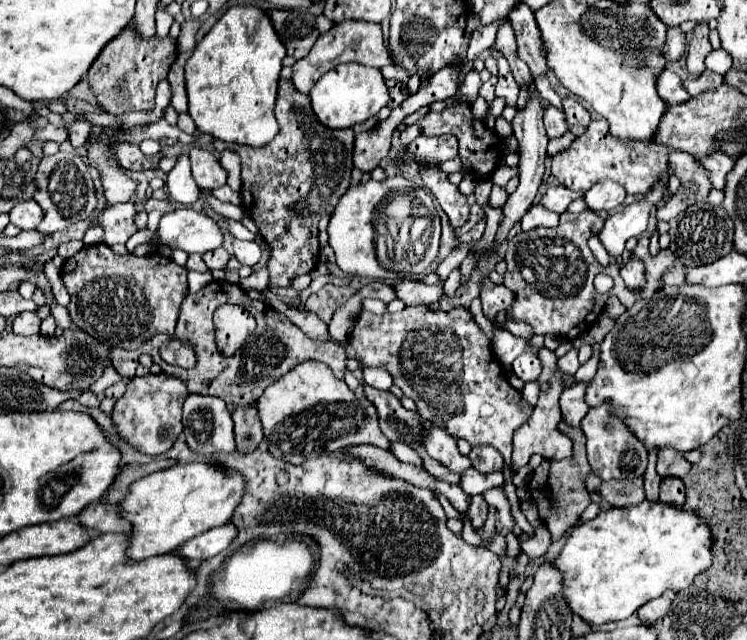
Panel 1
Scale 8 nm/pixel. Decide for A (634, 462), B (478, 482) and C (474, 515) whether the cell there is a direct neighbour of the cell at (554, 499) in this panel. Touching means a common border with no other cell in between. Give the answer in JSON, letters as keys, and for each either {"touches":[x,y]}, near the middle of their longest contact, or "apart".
{"A":{"touches":[585,450]},"B":"apart","C":"apart"}

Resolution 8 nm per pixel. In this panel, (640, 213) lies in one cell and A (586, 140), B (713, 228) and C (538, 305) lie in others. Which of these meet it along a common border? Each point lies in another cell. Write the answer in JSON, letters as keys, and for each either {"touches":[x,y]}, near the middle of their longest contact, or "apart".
{"A":{"touches":[652,190]},"B":"apart","C":{"touches":[600,229]}}

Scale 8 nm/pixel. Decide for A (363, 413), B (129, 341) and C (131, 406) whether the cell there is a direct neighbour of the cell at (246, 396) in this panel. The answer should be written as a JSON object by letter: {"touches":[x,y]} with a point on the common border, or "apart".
{"A":{"touches":[295,366]},"B":{"touches":[178,317]},"C":{"touches":[184,382]}}

